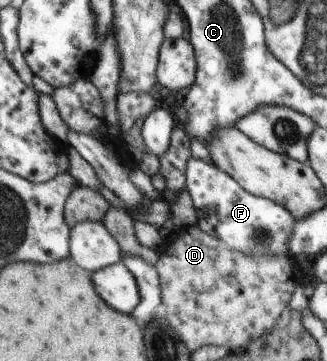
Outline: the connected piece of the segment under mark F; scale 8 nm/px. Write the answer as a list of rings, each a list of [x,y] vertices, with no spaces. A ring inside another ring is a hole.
[[[192,156],[187,160],[186,188],[197,213],[196,225],[209,236],[219,238],[229,250],[255,256],[290,255],[287,238],[291,236],[296,220],[281,204],[247,192],[219,167]]]

